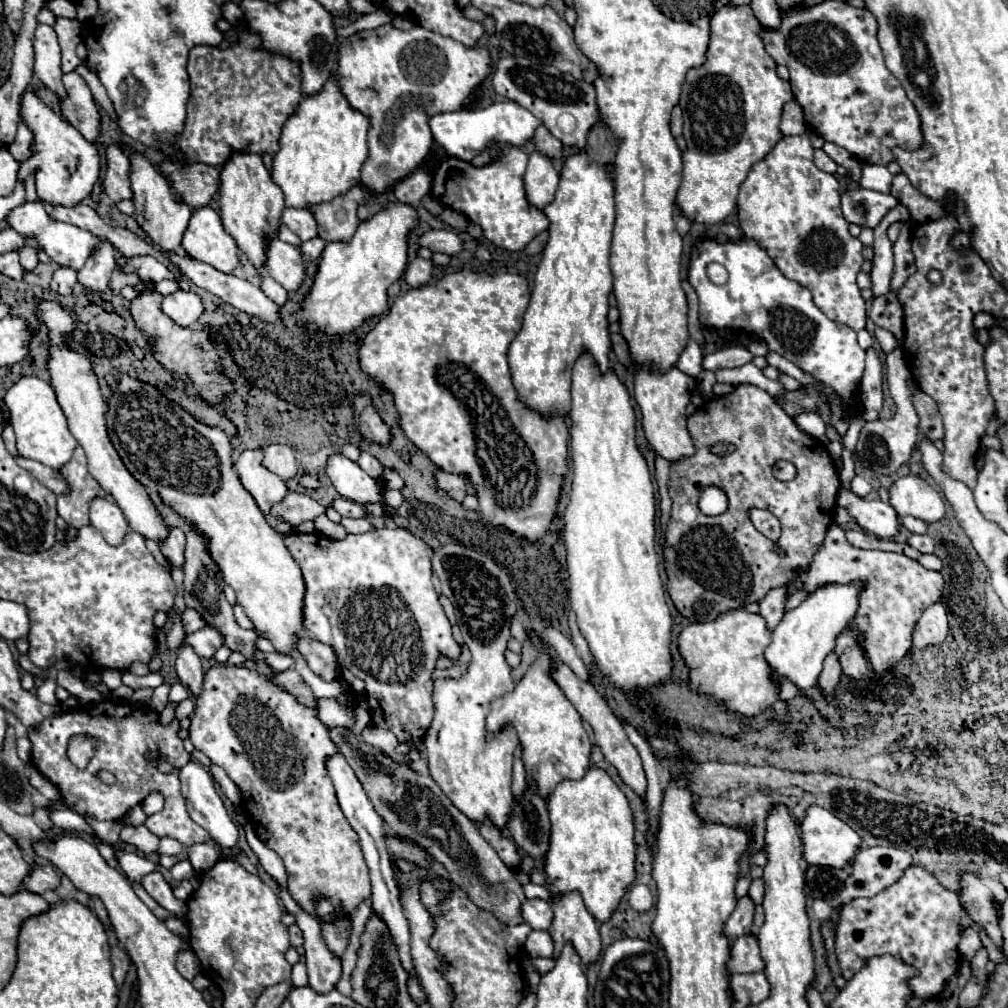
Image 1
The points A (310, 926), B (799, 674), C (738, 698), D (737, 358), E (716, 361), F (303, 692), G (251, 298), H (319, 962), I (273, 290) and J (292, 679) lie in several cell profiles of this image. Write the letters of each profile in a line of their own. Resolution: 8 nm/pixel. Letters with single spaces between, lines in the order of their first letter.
A H
B
C
D E
F J
G
I

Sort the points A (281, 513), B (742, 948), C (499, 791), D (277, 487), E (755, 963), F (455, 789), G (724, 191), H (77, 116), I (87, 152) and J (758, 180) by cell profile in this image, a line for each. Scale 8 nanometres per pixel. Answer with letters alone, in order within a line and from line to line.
A
B E
C F
D
G
H
I
J

